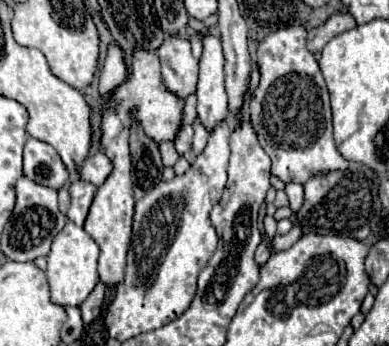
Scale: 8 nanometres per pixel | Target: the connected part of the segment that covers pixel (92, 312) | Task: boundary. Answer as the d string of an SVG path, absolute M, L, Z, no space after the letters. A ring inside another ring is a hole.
M99 282L99 284L95 286L95 290L89 294L89 298L79 306L85 324L91 324L93 320L99 318L101 306L103 306L103 296L105 296L105 286Z

